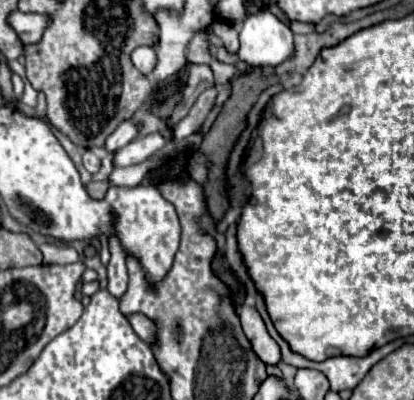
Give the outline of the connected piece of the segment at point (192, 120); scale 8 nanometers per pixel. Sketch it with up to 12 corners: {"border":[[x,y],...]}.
{"border":[[207,88],[173,130],[187,138],[201,130],[215,104],[217,88]]}

